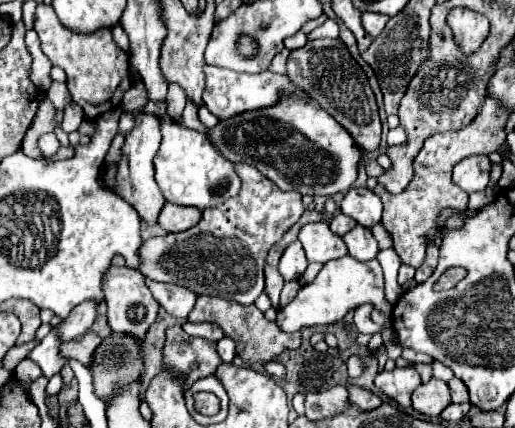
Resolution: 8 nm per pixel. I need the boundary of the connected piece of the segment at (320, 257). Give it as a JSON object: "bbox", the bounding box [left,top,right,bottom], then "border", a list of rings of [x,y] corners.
{"bbox":[298,222,348,264],"border":[[[326,222],[306,224],[300,230],[298,240],[302,242],[302,248],[306,252],[308,262],[324,264],[326,260],[334,260],[334,258],[340,258],[340,256],[348,254],[342,238],[336,236]]]}

